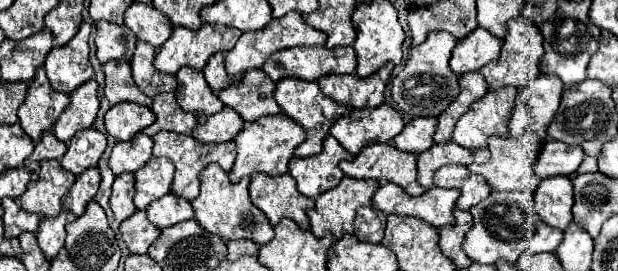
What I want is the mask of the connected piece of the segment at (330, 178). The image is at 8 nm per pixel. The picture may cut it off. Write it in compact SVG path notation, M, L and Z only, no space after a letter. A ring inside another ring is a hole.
M326 136L324 148L320 154L308 158L292 158L290 174L296 180L296 186L302 194L316 198L322 192L338 186L344 172L340 170L342 160L352 160L354 156L344 150L334 136Z

